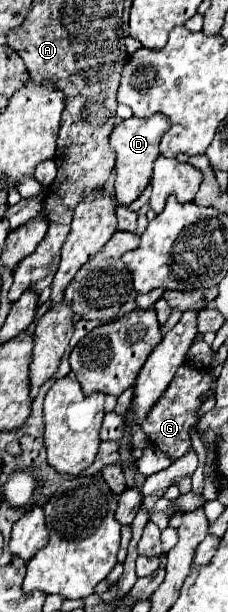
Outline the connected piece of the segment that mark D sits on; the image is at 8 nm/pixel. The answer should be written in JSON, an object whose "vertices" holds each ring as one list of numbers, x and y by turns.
{"vertices":[[153,115,149,119,125,119,111,133,111,145,117,151,115,163,115,195,121,205,131,205,153,179,153,161,159,157,159,143,163,133,169,129,169,119,165,115]]}

